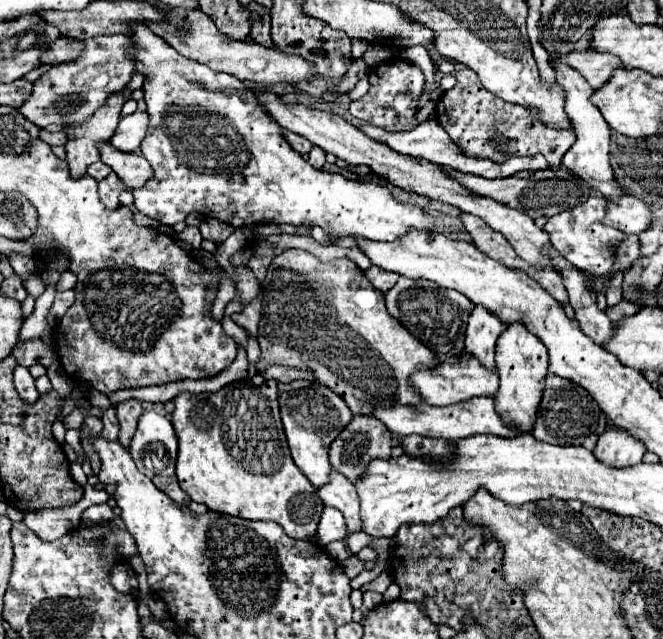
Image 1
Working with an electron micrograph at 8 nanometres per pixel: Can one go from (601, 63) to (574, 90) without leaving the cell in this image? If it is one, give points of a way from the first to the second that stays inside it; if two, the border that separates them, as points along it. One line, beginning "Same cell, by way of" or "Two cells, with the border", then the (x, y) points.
Two cells, with the border (554, 67), (556, 65), (565, 65), (568, 69), (573, 69), (594, 89)

